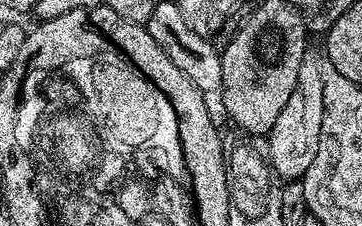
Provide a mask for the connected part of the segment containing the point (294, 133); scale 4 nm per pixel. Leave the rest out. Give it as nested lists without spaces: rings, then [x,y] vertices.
[[[308,57],[303,60],[301,73],[297,73],[297,85],[293,85],[293,93],[285,104],[285,109],[281,109],[281,114],[277,116],[277,125],[273,125],[267,141],[271,164],[280,180],[302,180],[309,165],[313,165],[313,157],[317,157],[319,148],[322,120],[323,67],[314,57]]]

